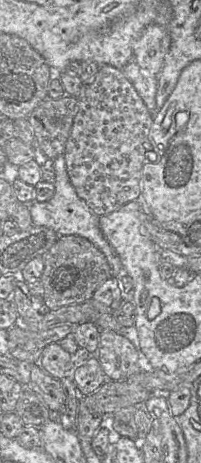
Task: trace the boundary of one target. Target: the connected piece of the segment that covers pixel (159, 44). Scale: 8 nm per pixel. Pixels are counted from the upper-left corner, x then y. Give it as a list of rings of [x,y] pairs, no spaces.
[[[151,24],[144,28],[133,45],[133,60],[139,67],[154,76],[158,76],[165,56],[171,44],[166,28]]]

